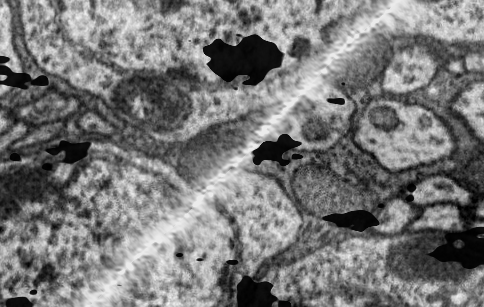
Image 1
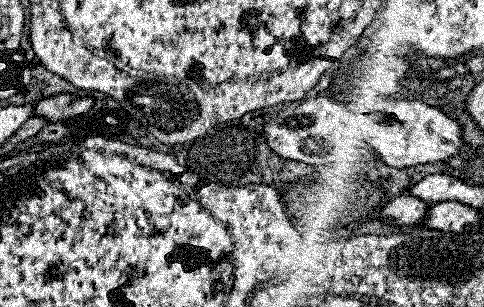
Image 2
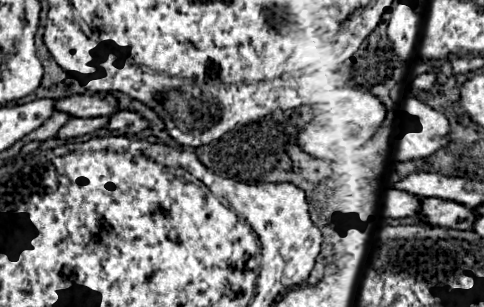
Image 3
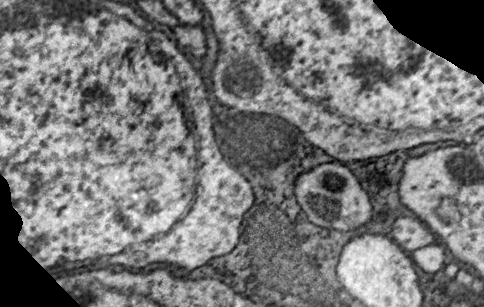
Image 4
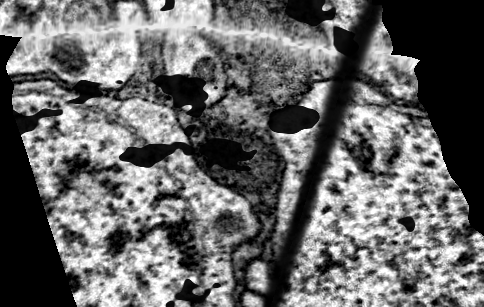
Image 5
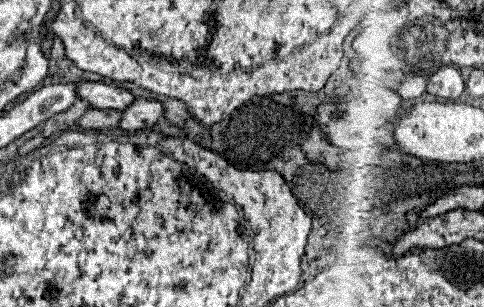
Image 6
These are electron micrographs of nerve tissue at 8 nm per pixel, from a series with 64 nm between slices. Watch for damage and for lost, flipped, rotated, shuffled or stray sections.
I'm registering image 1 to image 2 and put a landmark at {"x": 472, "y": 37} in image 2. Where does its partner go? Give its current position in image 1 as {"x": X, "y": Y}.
{"x": 475, "y": 37}

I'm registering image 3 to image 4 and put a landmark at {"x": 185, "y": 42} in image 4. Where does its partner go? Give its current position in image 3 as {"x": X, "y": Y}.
{"x": 133, "y": 127}

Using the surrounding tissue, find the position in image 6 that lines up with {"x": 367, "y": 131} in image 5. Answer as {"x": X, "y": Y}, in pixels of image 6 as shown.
{"x": 206, "y": 304}

